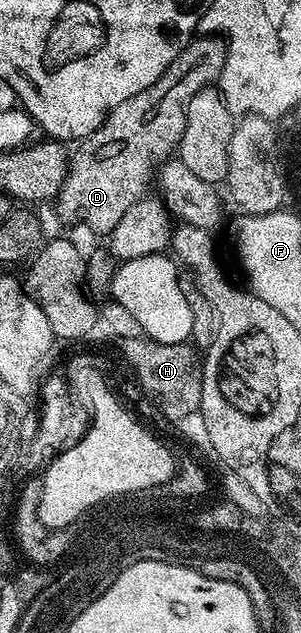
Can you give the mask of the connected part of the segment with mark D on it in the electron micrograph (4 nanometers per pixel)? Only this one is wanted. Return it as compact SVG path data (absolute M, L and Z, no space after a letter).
M192 37L187 47L177 56L177 60L173 60L173 64L169 64L169 68L165 68L162 76L149 84L145 92L129 96L125 104L117 104L117 108L110 110L105 121L70 151L67 175L59 189L58 198L53 202L60 220L80 222L95 234L110 235L111 230L117 228L117 220L121 220L121 216L125 216L125 212L129 212L129 208L133 208L133 204L137 204L148 193L147 185L150 182L152 185L157 168L178 151L179 141L185 132L189 100L207 86L218 83L226 59L227 44L222 37Z

